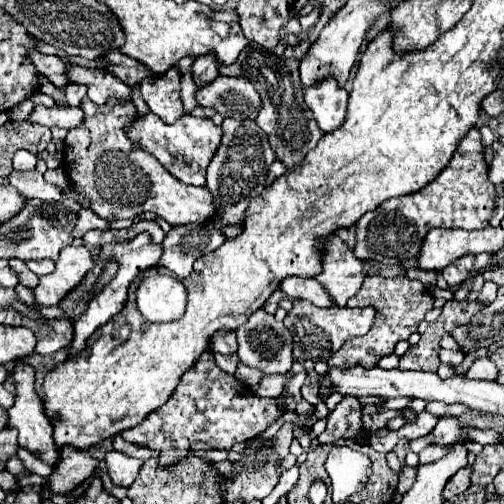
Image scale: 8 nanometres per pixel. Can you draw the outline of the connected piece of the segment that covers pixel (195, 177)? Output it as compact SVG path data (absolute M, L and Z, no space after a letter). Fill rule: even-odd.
M153 113L137 115L133 117L133 121L125 125L123 131L133 145L157 157L159 163L167 171L171 171L171 175L189 185L205 185L205 169L209 165L209 159L213 159L217 143L221 141L221 129L209 117L193 117L193 115L183 115L183 119L175 123L175 127L163 123Z

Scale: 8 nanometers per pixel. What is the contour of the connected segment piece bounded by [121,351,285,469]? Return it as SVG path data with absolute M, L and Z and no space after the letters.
M205 351L197 363L183 373L181 383L175 387L165 405L149 413L137 427L123 431L121 437L129 443L155 449L159 453L159 467L167 469L191 457L195 443L229 451L235 443L257 437L283 411L285 409L279 409L273 399L257 397L245 383L221 371L213 361L213 353Z

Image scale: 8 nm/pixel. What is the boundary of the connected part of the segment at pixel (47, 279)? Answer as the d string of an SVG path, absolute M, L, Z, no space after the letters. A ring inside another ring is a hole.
M85 245L65 247L59 261L55 263L55 271L39 277L39 285L33 287L35 301L39 305L57 305L91 267L93 259Z

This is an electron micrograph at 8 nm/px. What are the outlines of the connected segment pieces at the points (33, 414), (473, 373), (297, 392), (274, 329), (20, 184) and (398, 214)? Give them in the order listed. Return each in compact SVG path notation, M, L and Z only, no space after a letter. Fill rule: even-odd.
M17 361L13 371L11 371L11 379L13 379L13 385L15 385L15 403L13 407L7 409L7 427L9 429L17 429L19 431L19 445L29 449L31 453L33 451L41 451L41 461L53 465L57 463L57 447L53 447L53 439L51 439L51 433L53 433L53 425L49 423L43 407L41 407L41 399L35 391L35 369L33 365L29 363L23 363L23 361Z
M477 357L473 361L473 365L469 367L469 371L465 373L467 379L489 379L495 381L497 379L497 367L489 361L489 357Z
M302 371L294 375L290 380L288 391L290 392L291 397L295 399L295 401L301 401L301 399L303 399L303 397L301 397L301 387L306 377L307 377L307 372Z
M265 309L255 311L247 323L243 323L237 331L237 341L239 341L239 349L237 355L241 359L241 363L249 365L249 367L257 367L261 369L265 375L267 373L287 373L291 369L293 363L293 353L291 353L291 335L289 331L275 321L273 315L269 315Z
M13 171L9 175L9 185L17 187L17 191L27 199L37 197L43 201L61 201L61 195L63 195L61 189L45 183L43 175L37 171L25 171L25 173Z
M473 127L461 141L449 165L421 191L405 197L387 199L373 213L357 221L357 243L353 253L357 259L369 259L383 265L397 265L417 255L425 235L433 227L445 229L481 229L487 225L495 207L495 187L487 179L487 163L483 161L483 143Z

